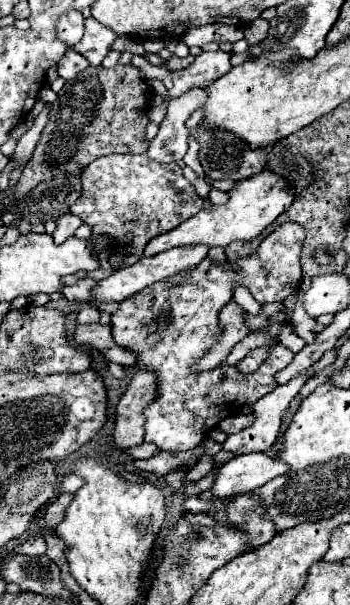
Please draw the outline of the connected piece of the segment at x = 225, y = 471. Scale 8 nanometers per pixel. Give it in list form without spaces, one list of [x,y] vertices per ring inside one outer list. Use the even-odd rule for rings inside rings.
[[[265,453],[239,455],[219,467],[211,485],[211,493],[217,499],[227,499],[237,493],[253,491],[287,471],[289,467],[285,467],[283,461],[273,459]]]

